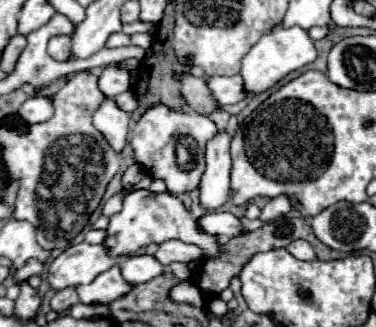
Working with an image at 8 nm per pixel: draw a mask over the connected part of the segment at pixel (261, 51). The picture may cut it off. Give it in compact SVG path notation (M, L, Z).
M277 25L269 35L261 37L259 43L253 45L253 49L241 61L241 77L245 83L247 95L253 97L253 95L267 91L269 87L279 83L291 71L297 71L297 69L309 65L311 61L315 61L315 57L317 57L317 51L315 51L315 45L313 45L311 37L307 35L307 31L303 31L299 27L283 29Z

